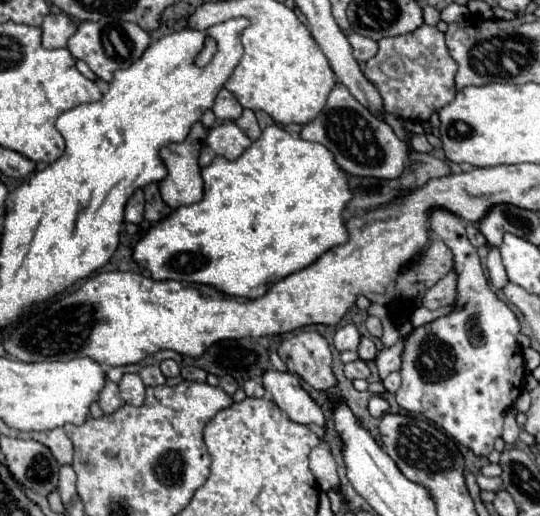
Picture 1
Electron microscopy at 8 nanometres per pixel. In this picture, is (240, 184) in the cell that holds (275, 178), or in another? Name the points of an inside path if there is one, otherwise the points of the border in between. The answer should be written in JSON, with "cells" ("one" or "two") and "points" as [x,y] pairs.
{"cells":"one","points":[[263,187]]}

